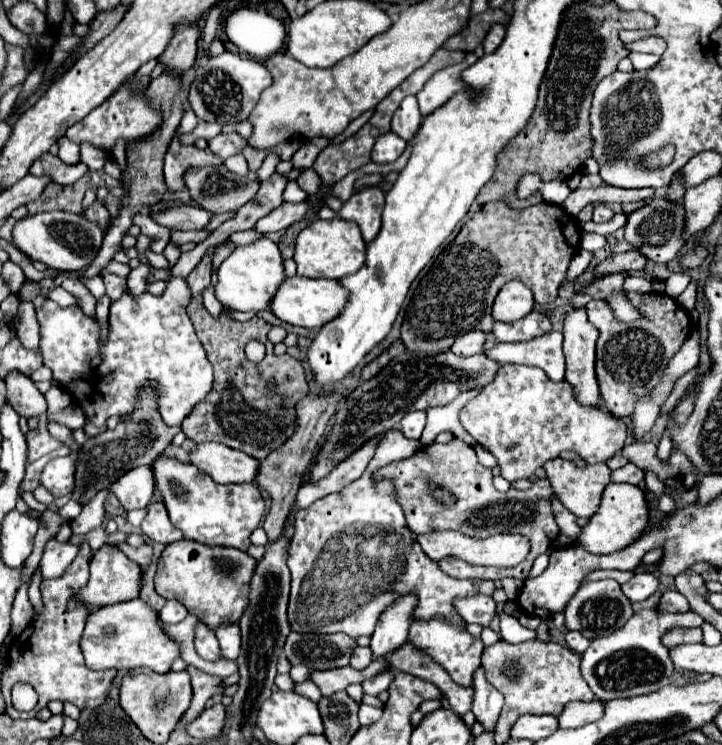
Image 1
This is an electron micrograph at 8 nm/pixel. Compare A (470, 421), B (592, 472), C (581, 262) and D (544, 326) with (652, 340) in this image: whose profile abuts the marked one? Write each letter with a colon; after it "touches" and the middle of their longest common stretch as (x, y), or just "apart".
A: touches (611, 414)
B: apart
C: apart
D: apart

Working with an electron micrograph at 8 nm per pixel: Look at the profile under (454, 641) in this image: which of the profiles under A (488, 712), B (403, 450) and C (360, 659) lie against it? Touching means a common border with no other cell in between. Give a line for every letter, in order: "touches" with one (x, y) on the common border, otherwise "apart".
A: touches (473, 677)
B: touches (442, 617)
C: apart

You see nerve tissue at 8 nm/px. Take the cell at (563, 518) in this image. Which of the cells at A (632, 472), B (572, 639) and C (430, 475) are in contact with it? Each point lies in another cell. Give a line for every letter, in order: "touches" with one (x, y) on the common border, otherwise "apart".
A: apart
B: apart
C: touches (553, 516)

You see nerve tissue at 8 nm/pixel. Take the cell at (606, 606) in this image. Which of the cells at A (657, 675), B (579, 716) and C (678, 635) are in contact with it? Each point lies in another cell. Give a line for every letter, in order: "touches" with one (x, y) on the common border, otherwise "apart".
A: touches (615, 630)
B: apart
C: apart

